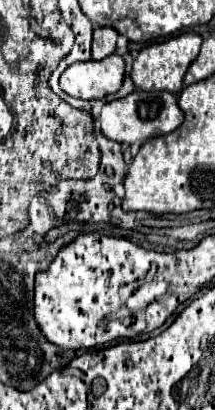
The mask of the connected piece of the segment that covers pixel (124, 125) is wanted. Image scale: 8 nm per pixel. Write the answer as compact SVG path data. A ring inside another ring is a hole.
M133 91L131 95L123 99L115 99L103 105L101 111L101 131L107 139L133 145L133 143L145 143L149 137L165 135L177 129L177 125L183 123L183 111L177 105L177 97L169 91Z

